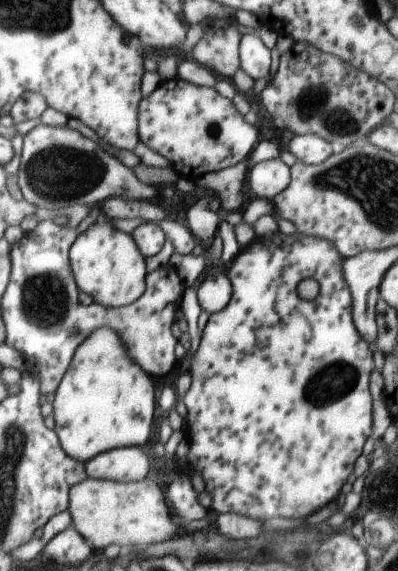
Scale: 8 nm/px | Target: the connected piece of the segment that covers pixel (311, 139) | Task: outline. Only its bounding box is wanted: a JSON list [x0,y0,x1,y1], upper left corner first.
[289,133,333,165]

